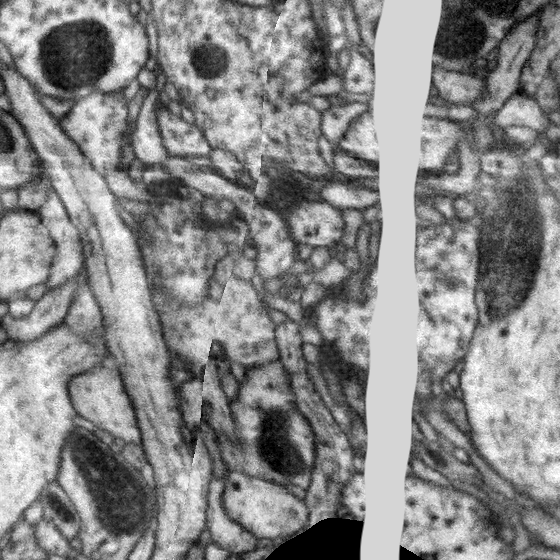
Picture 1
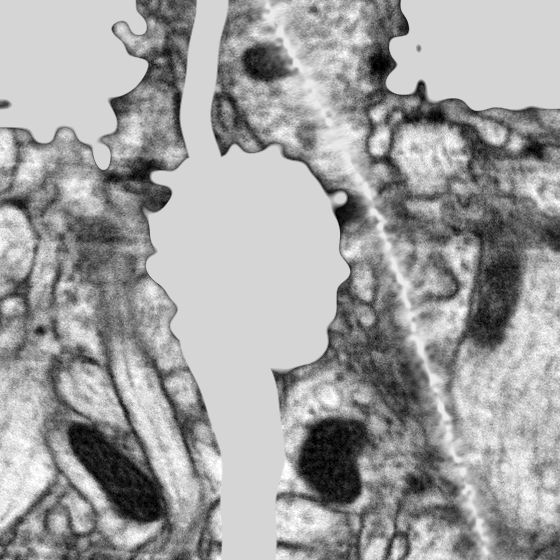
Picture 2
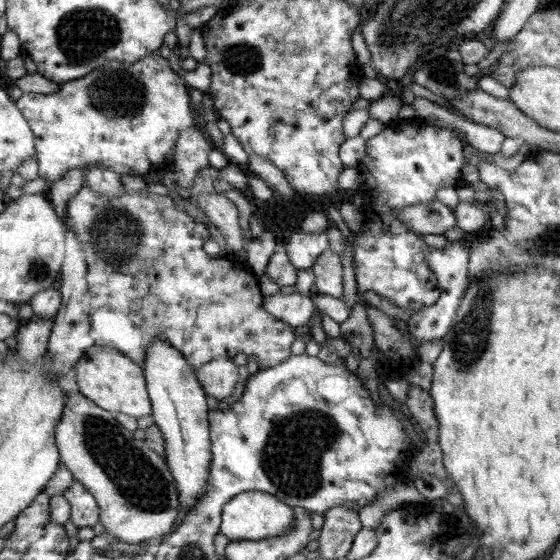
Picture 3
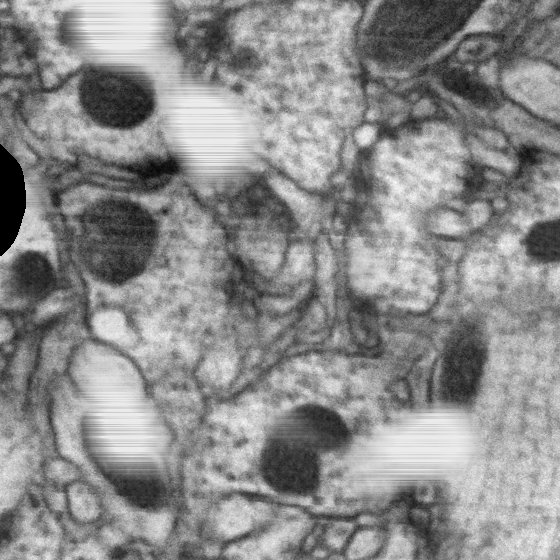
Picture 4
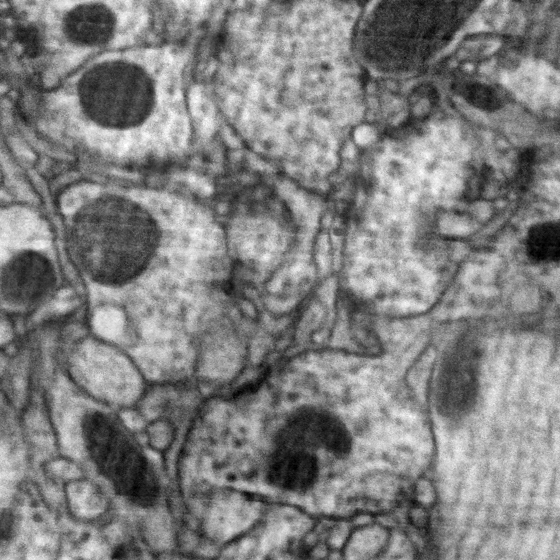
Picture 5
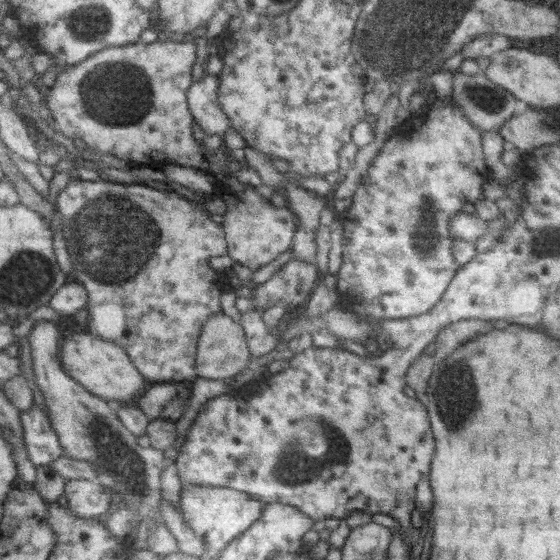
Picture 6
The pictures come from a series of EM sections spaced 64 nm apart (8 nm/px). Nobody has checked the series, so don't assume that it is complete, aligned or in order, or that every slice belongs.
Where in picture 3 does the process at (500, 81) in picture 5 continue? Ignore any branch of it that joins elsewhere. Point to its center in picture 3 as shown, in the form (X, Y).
(548, 96)

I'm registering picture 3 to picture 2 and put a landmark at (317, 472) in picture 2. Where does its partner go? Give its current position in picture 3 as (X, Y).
(279, 467)

